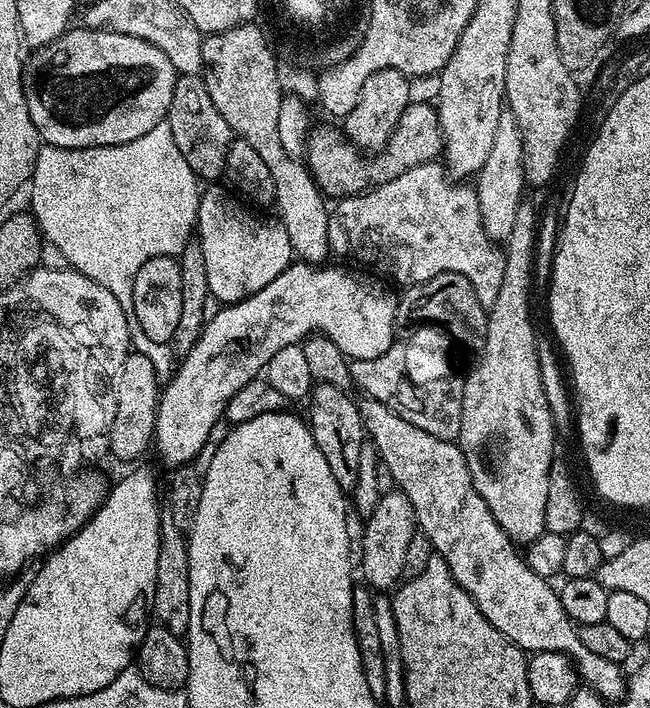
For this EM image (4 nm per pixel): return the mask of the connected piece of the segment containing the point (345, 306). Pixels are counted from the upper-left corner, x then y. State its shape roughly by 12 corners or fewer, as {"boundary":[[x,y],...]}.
{"boundary":[[293,262],[207,317],[163,385],[155,451],[191,465],[227,404],[313,334],[386,354],[396,300]]}

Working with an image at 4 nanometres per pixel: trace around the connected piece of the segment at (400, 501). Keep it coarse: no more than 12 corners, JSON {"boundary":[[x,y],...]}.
{"boundary":[[385,491],[363,521],[358,568],[373,590],[401,583],[414,506]]}

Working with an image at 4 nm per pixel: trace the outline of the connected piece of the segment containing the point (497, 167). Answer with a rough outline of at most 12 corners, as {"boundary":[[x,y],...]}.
{"boundary":[[511,110],[475,177],[482,226],[507,241],[526,189]]}

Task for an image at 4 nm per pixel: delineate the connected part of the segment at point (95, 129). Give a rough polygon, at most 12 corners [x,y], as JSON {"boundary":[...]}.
{"boundary":[[72,26],[24,65],[44,144],[118,146],[168,119],[142,38]]}

